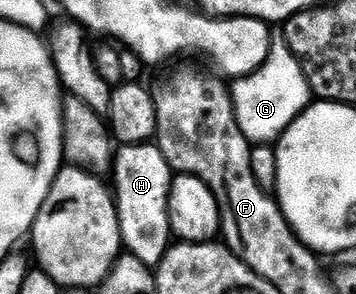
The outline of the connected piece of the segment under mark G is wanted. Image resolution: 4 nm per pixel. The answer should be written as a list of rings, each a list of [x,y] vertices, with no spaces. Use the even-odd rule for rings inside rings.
[[[282,35],[273,36],[272,49],[262,67],[255,69],[248,77],[235,78],[231,82],[230,92],[236,122],[250,143],[275,142],[310,104],[306,75],[299,59],[290,51],[288,40]]]

